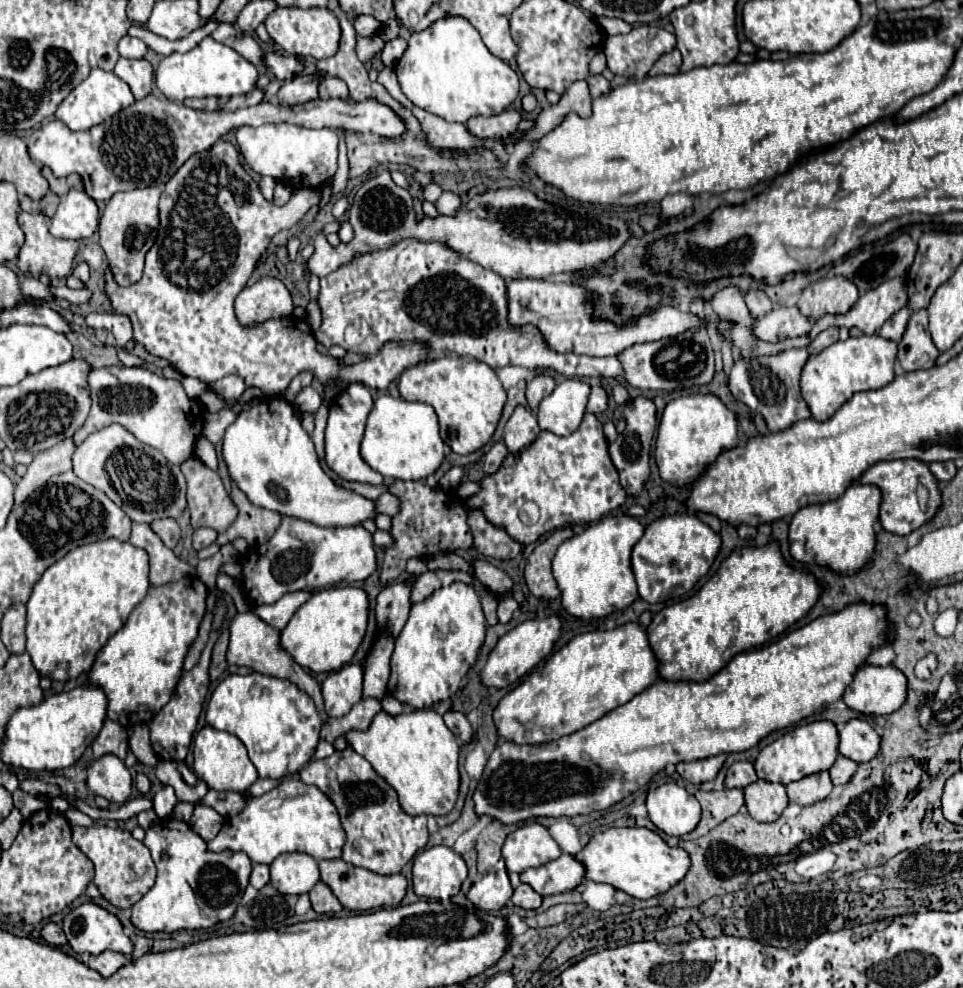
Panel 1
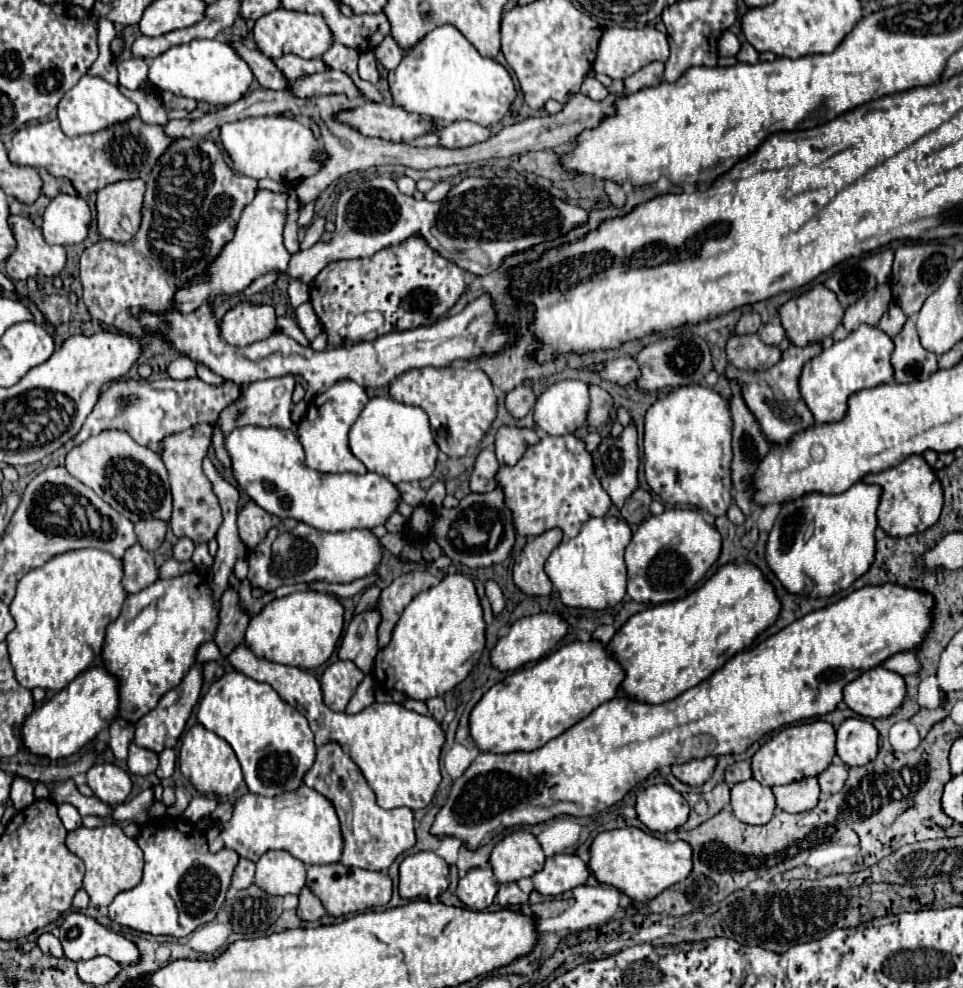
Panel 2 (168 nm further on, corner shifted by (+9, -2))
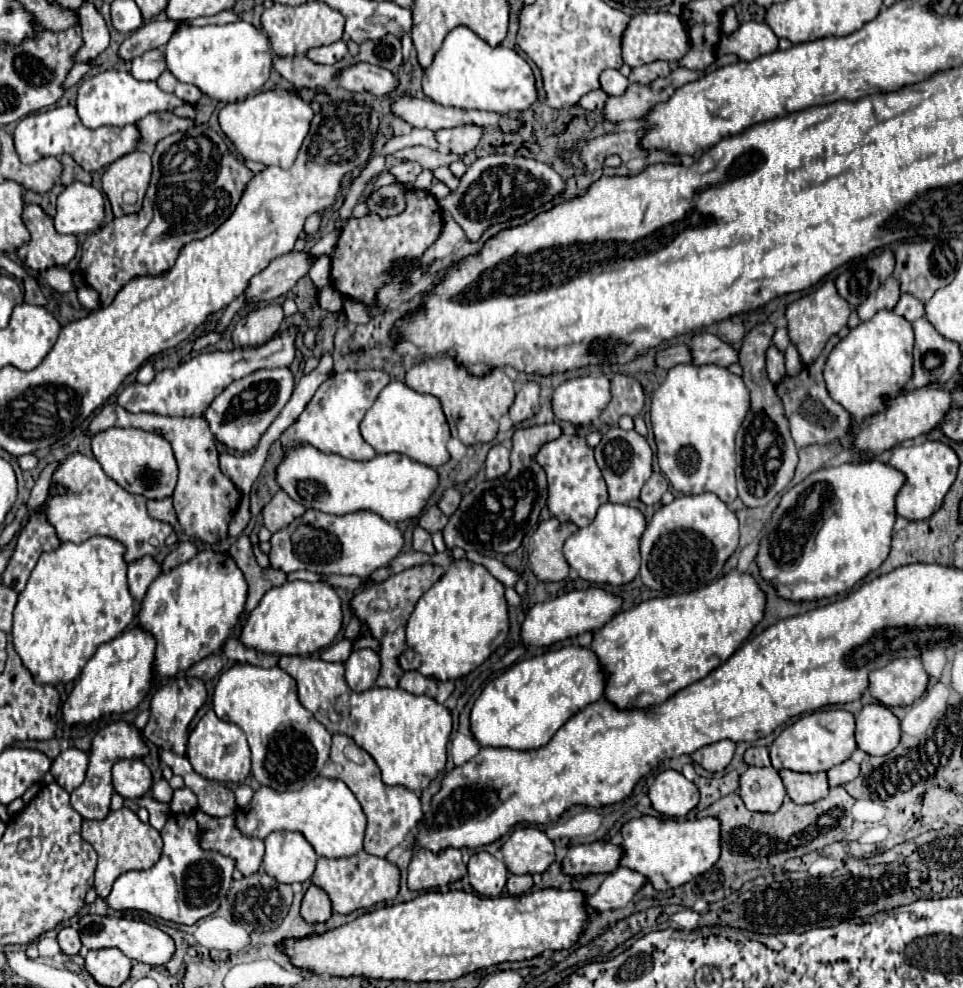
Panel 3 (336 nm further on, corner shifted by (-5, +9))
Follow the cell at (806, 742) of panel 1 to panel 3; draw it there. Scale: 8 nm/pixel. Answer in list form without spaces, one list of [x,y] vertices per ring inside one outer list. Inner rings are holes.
[[[833,708],[805,714],[775,738],[773,746],[769,748],[771,764],[775,770],[787,768],[793,772],[809,772],[809,774],[821,770],[827,772],[829,768],[845,762],[857,748],[853,732],[855,732],[855,718],[847,710]]]

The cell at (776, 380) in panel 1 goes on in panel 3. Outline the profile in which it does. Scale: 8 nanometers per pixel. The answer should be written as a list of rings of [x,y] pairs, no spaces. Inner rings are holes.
[[[831,338],[829,344],[825,346],[825,350],[821,352],[821,356],[813,364],[805,366],[801,374],[797,374],[793,378],[783,378],[777,384],[777,394],[783,400],[785,416],[791,424],[791,436],[799,448],[809,446],[809,444],[835,442],[835,440],[843,438],[851,426],[851,414],[829,396],[829,392],[825,388],[825,380],[823,380],[823,368],[825,368],[825,362],[827,362],[827,356],[829,356],[833,344],[837,344],[837,338]]]

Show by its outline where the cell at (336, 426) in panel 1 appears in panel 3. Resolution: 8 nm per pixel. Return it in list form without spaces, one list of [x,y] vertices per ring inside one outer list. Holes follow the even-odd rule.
[[[347,370],[341,374],[331,374],[313,394],[311,402],[305,406],[301,416],[281,434],[283,452],[291,448],[311,444],[313,448],[325,454],[339,454],[349,460],[371,460],[375,458],[375,450],[363,440],[359,432],[359,424],[365,412],[373,406],[379,392],[389,384],[389,374],[383,370]]]

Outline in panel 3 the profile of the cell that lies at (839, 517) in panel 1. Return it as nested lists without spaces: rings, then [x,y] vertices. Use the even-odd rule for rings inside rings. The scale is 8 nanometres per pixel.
[[[875,458],[863,462],[843,462],[839,466],[811,472],[805,480],[789,488],[781,496],[779,506],[773,510],[769,524],[763,530],[755,558],[759,576],[775,588],[779,598],[791,602],[829,598],[853,588],[863,576],[877,570],[889,556],[891,532],[895,524],[895,496],[905,480],[907,478],[903,472]]]

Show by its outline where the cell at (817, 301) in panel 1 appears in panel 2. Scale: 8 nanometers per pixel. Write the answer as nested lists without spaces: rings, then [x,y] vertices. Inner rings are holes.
[[[815,285],[809,291],[801,293],[799,297],[789,299],[781,307],[779,313],[781,313],[781,323],[787,331],[787,337],[797,347],[807,345],[809,341],[821,341],[823,337],[829,337],[843,319],[843,307],[837,299],[837,295],[833,295],[833,291],[829,291],[825,285]]]

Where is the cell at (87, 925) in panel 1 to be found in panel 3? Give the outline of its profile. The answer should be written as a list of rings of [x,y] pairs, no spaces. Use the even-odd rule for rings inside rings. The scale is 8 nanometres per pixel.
[[[87,914],[79,920],[79,934],[85,950],[101,950],[101,948],[119,948],[127,958],[145,962],[151,966],[161,966],[171,960],[175,952],[175,942],[169,934],[165,934],[161,928],[129,920],[129,918],[111,918],[111,916],[97,916]]]

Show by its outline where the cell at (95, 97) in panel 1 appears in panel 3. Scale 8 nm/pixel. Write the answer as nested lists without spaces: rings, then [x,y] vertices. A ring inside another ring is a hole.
[[[105,70],[93,78],[87,78],[79,86],[77,94],[77,112],[81,122],[87,128],[99,128],[99,126],[127,126],[135,124],[139,118],[151,114],[151,112],[163,112],[183,106],[185,102],[179,100],[173,94],[167,94],[159,90],[155,82],[141,82],[135,80],[125,70]]]

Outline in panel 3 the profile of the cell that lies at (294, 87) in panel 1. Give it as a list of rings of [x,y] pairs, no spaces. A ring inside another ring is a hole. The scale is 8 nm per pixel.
[[[357,62],[355,66],[339,74],[337,84],[353,94],[371,92],[375,96],[385,96],[399,86],[399,80],[391,70],[385,70],[367,62]]]

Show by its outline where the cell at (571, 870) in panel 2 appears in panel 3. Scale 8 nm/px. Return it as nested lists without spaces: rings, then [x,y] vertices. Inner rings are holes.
[[[597,840],[591,844],[579,844],[569,848],[563,858],[563,872],[569,876],[585,874],[607,874],[619,868],[623,848],[611,844],[609,840]]]

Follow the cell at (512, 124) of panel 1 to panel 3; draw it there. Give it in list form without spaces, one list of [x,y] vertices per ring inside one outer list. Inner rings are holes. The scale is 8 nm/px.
[[[457,126],[457,128],[435,132],[435,140],[439,142],[439,146],[449,148],[457,156],[471,152],[481,140],[481,136],[483,136],[483,128],[479,126]]]

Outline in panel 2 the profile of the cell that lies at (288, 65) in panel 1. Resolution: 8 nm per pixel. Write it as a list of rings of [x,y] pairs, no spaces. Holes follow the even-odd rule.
[[[283,55],[281,59],[275,59],[277,69],[285,75],[287,81],[295,81],[303,75],[311,75],[311,73],[321,73],[327,69],[327,65],[321,59],[301,59],[297,55]]]

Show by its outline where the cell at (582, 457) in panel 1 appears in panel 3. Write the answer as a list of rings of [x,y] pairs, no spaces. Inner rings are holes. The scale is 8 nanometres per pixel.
[[[563,434],[561,438],[547,442],[535,458],[547,472],[547,480],[549,480],[547,506],[549,506],[549,512],[559,522],[573,522],[579,528],[591,524],[597,508],[607,502],[607,486],[605,486],[605,480],[603,480],[597,464],[595,464],[593,448],[587,446],[585,438],[581,438],[577,434],[575,436]]]

